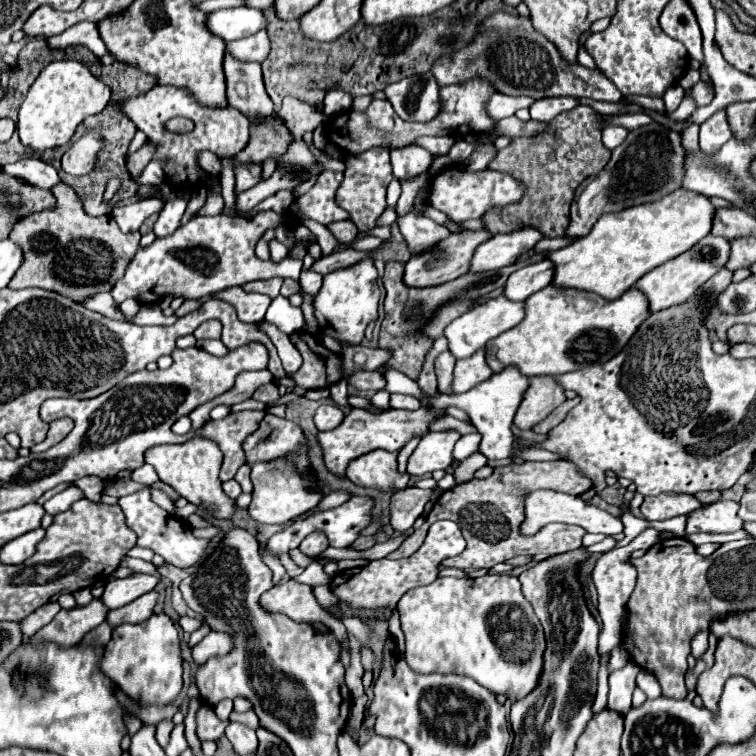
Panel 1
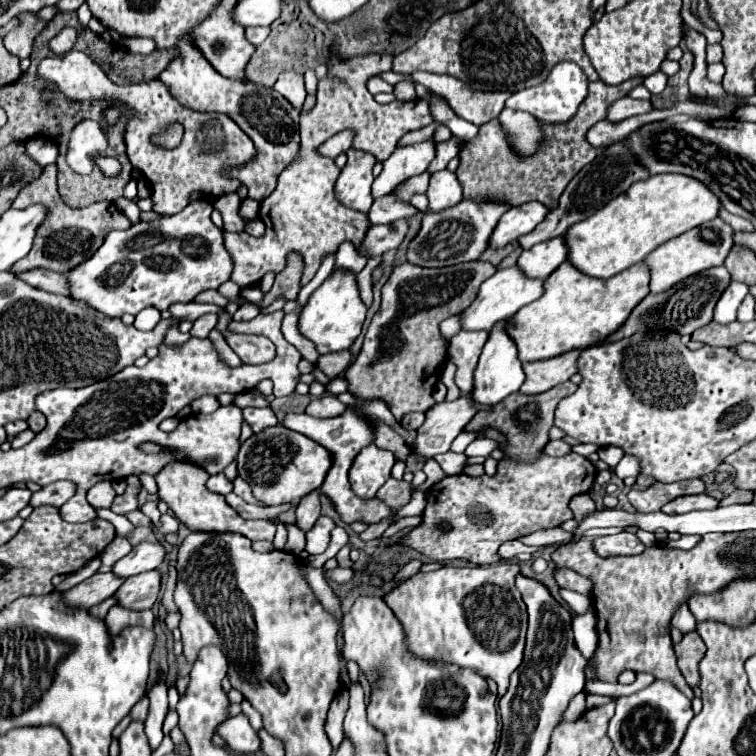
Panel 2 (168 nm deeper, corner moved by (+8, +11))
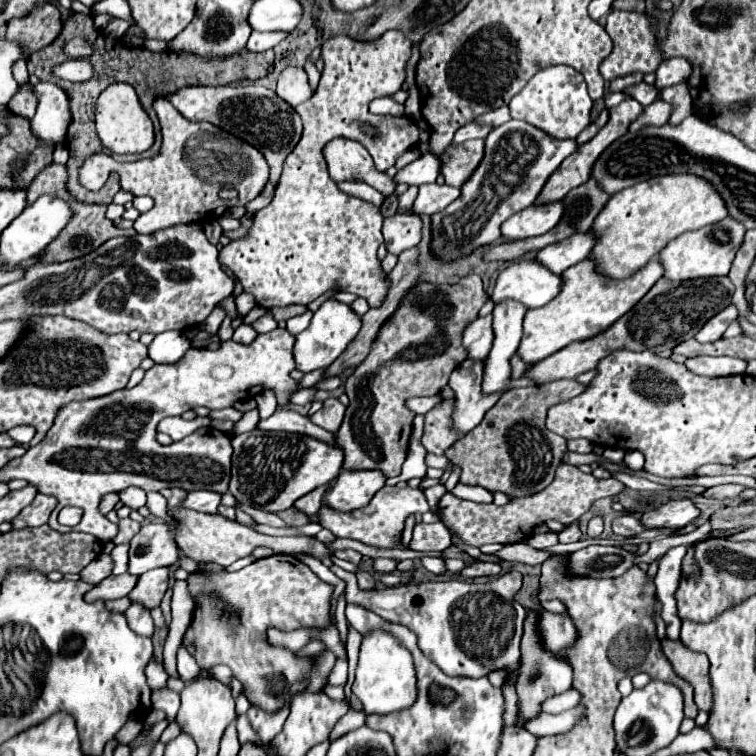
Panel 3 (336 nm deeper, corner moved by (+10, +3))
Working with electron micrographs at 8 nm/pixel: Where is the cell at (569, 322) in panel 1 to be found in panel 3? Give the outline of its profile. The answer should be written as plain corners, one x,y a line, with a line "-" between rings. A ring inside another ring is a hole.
584,259
568,267
562,293
558,293
558,297
554,297
550,305
544,305
542,309
530,309
526,313
524,337
518,347
518,353
526,363
538,363
574,341
584,341
606,331
614,321
628,313
662,275
664,267
660,259
652,259
646,267
626,279
612,279
604,273
598,273
598,267
592,259

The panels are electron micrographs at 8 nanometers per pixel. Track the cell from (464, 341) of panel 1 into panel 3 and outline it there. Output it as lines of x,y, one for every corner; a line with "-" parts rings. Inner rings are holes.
536,257
510,263
498,277
492,301
516,299
530,309
544,307
562,289
562,275
546,269

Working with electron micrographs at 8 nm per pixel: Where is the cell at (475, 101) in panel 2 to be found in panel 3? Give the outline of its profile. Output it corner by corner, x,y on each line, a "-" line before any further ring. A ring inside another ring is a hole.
504,105
504,107
496,109
496,111
490,111
490,113
482,115
482,117
478,117
476,121
480,121
480,123
490,123
490,125
498,127
498,125
502,125
502,123
510,121
510,119
512,119
512,117
510,117
510,109

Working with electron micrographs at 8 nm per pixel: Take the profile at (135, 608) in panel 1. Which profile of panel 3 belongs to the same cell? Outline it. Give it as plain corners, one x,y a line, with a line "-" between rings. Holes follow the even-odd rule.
158,567
158,569
150,569
144,575
140,575
138,585
132,589
132,593
128,595
132,601
144,603
148,609
160,605
166,589
168,589
168,573
170,567

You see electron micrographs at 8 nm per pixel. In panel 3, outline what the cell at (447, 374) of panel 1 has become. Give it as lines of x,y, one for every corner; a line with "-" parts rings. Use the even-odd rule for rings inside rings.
570,439
568,449
576,453
594,453
594,445
588,439

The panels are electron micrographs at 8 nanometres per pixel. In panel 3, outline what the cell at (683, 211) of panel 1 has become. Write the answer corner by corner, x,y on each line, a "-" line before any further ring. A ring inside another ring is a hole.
690,173
654,177
610,197
592,225
596,247
590,257
608,277
624,279
642,269
678,235
718,223
726,215
728,209
722,197
706,179

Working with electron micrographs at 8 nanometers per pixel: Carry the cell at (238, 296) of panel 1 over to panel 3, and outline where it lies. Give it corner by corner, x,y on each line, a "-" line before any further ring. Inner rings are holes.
242,323
242,325
234,331
234,337
232,337
232,339
234,339
236,343
248,345
248,343
252,343
252,341
256,339
256,335
258,335
258,333
256,333
250,325
244,325
244,323

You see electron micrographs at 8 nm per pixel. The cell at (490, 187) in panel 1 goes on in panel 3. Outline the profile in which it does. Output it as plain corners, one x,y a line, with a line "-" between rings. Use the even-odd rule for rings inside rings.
438,183
420,185
418,199
414,201
414,211
420,215
438,213
446,209
458,195
460,195
460,189
450,185
438,185

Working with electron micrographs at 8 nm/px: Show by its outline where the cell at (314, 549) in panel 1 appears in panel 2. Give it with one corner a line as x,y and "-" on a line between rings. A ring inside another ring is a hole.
318,491
308,493
308,497
302,497
298,507
296,507
296,527
300,527
302,531
310,531
314,527
314,523
320,519
320,499
318,499

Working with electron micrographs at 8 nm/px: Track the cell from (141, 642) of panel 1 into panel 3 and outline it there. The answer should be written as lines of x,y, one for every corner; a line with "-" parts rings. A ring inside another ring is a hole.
132,603
128,609
126,609
126,619
128,619
128,625
134,633
138,635
146,635
146,637
152,637
154,633
154,623
152,623
152,617
150,617
150,611
140,605
140,603

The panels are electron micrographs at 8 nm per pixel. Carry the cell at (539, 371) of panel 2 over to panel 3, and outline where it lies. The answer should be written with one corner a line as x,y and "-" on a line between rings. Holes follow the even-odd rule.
710,277
710,279
688,279
688,281
668,281
660,279
618,325
610,325
606,333
598,333
598,337
590,337
590,341
578,341
576,345
566,345
566,349
560,349
554,353
554,357
546,357
546,361
538,361
538,365
532,365
526,373
526,377
534,379
536,383
548,383
554,379
574,379
580,373
586,373
590,369
596,369
598,361
608,357
610,353
618,349
626,351
652,351
652,353
668,353
674,349
674,345
694,337
702,325
726,309
732,303
734,285
728,277

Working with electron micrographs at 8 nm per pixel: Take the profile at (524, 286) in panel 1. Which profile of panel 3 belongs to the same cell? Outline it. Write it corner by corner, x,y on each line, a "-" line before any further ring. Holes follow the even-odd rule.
592,229
586,233
574,233
564,241
552,243
538,251
538,259
544,261
548,269
554,269
554,273
564,273
564,269
572,267
574,263
580,263
590,257
590,251
594,249
594,233

